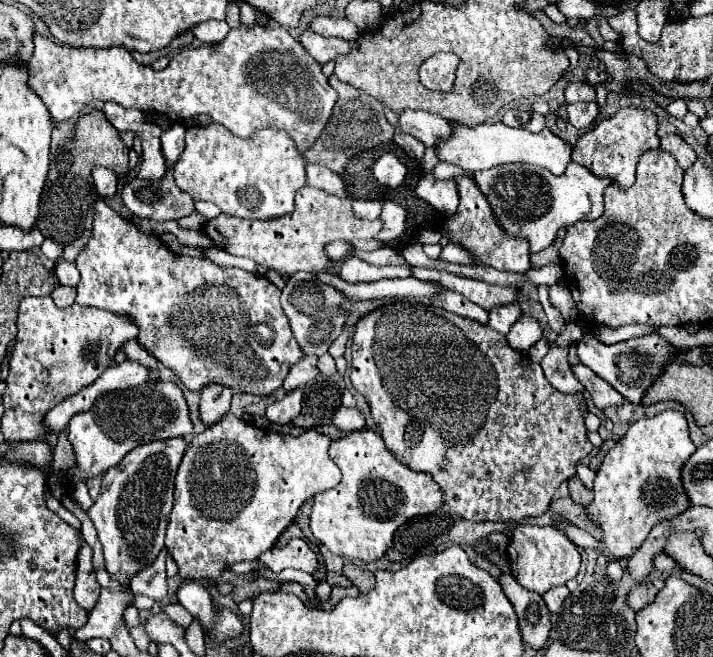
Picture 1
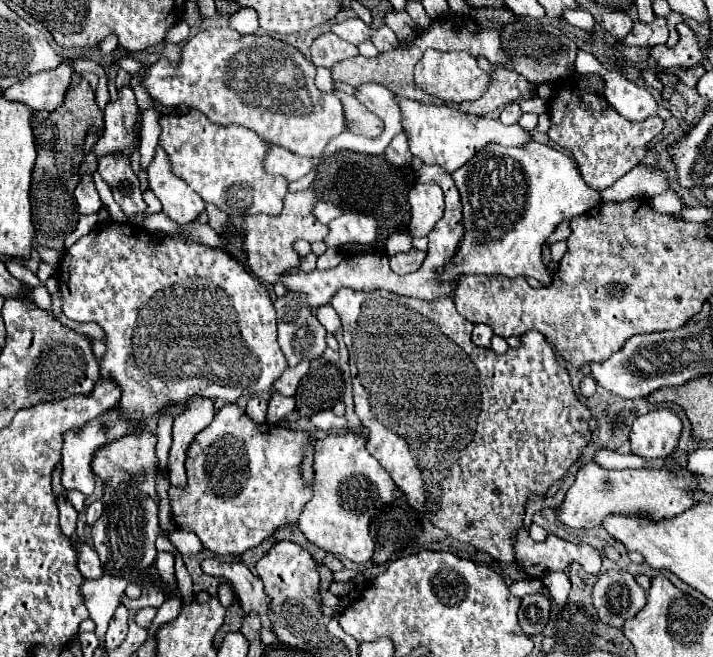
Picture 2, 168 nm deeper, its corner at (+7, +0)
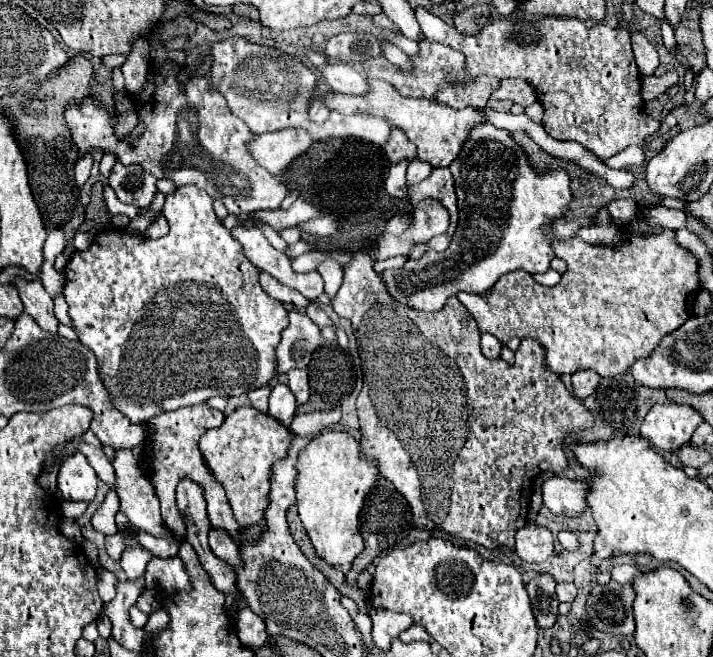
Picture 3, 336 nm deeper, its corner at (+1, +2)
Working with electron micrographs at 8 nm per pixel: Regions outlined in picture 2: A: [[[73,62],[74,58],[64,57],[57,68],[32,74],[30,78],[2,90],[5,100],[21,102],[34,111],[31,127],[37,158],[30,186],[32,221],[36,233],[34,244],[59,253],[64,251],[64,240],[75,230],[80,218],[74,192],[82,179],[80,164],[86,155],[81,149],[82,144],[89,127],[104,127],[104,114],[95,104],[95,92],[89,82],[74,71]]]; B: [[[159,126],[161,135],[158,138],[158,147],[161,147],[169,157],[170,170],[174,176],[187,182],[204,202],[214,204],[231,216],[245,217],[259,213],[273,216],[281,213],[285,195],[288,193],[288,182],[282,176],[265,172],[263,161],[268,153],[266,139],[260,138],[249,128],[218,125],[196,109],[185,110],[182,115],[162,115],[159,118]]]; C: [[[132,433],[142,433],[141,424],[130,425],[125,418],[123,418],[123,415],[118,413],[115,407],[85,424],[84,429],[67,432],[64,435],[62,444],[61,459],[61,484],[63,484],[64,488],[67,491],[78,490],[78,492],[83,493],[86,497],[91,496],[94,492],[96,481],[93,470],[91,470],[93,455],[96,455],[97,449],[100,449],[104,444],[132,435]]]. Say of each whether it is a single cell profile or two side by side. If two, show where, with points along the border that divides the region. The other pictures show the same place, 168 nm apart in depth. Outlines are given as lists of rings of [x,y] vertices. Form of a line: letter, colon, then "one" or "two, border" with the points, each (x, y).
A: two, border (75, 72), (63, 100), (55, 109), (33, 110)
B: one
C: one

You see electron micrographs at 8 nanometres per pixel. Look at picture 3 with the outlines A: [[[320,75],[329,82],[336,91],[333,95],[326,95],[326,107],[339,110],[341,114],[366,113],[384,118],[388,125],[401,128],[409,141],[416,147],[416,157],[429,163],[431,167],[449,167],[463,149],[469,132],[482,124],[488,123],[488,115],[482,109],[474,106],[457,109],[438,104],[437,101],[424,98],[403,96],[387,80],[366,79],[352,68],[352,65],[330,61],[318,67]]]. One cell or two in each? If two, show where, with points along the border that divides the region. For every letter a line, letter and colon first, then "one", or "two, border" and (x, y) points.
A: two, border (368, 79), (369, 89), (364, 95), (336, 93)

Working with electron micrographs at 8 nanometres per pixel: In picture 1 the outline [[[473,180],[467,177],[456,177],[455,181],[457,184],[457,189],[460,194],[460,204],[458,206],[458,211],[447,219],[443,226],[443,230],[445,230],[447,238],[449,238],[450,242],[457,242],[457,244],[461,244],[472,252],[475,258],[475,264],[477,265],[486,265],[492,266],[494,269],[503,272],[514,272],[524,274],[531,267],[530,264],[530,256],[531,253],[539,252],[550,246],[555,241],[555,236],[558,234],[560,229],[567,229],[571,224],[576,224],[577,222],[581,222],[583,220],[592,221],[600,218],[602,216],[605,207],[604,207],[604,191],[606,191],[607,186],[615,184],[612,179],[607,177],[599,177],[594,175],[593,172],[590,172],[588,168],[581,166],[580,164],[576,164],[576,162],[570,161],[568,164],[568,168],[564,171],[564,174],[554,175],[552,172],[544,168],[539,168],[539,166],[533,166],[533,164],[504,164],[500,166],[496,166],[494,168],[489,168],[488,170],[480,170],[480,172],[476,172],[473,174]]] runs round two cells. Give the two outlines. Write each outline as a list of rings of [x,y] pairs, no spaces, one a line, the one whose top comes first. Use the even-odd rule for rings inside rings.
[[[573,161],[561,175],[554,175],[533,164],[515,163],[480,170],[473,176],[505,233],[528,241],[531,253],[550,246],[560,229],[567,229],[583,220],[600,218],[605,210],[604,191],[608,185],[615,184],[612,179],[594,175],[588,168]]]
[[[467,177],[455,178],[457,189],[460,194],[458,211],[447,219],[443,226],[450,242],[457,242],[472,252],[475,264],[492,266],[503,272],[514,272],[524,274],[531,267],[529,243],[521,237],[513,237],[505,233],[505,230],[497,221],[495,213],[489,206],[488,198],[481,193],[480,188],[472,179]]]

